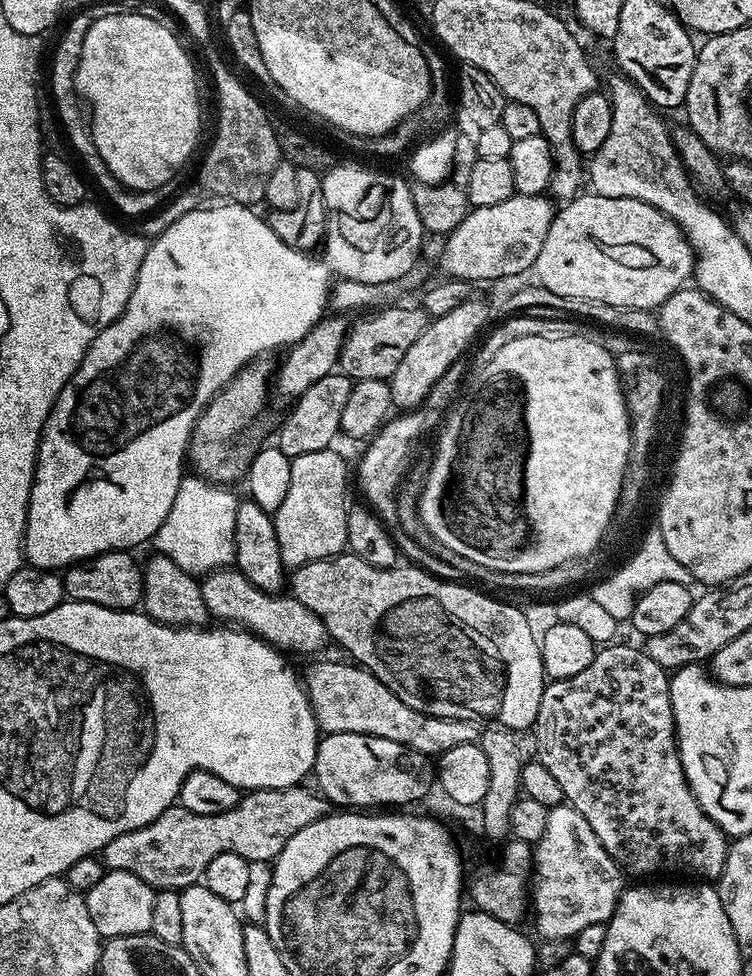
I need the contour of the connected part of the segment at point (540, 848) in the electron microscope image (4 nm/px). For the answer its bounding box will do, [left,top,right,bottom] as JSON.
[530,802,626,940]

